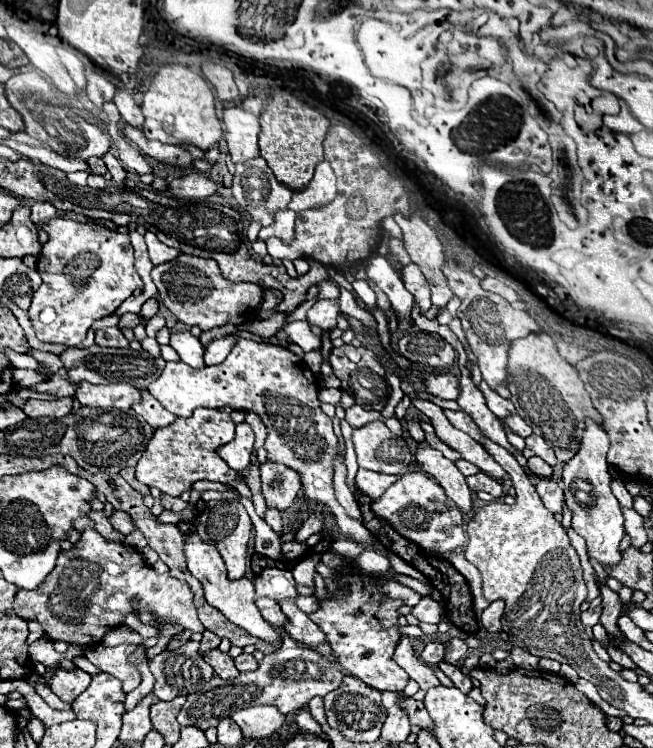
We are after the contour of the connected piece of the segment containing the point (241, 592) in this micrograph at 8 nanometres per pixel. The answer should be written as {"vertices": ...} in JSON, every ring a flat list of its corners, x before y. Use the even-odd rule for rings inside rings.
{"vertices":[[194,532,190,536,184,536,184,540,186,540,184,552,186,552,186,560,188,560,188,570,192,572,194,578,198,578,202,582,206,602,212,604,214,608,218,608,226,618,230,618,230,622,234,622,236,626,242,626,244,630,248,630,252,636,262,638,264,642,270,642,270,644,280,646,282,644,282,638,280,638,278,628,274,628,270,622,266,622,262,618,258,606,256,606,256,590,254,590,254,584,248,578,228,580,226,566,224,566,222,558,220,558,218,550,214,546,204,544]]}

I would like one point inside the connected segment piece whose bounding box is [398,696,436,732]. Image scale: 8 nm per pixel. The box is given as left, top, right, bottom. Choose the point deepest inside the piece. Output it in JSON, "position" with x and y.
{"position":[418,715]}

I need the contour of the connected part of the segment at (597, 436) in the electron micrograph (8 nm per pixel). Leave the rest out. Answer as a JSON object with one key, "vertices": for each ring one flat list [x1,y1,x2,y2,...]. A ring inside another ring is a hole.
{"vertices":[[588,422,578,454,564,464,562,482,564,482,564,498,566,506,572,512,572,528,584,536,588,544,588,556,596,558,604,568,616,566,622,558,620,540,624,536,624,518,618,500,610,490,612,476,608,474,608,434,596,422]]}

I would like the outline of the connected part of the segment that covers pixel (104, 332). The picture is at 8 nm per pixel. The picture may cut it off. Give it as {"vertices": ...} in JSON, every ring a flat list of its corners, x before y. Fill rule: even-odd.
{"vertices":[[118,328,96,330,96,344,98,346,110,346,110,348,128,348,130,346]]}

